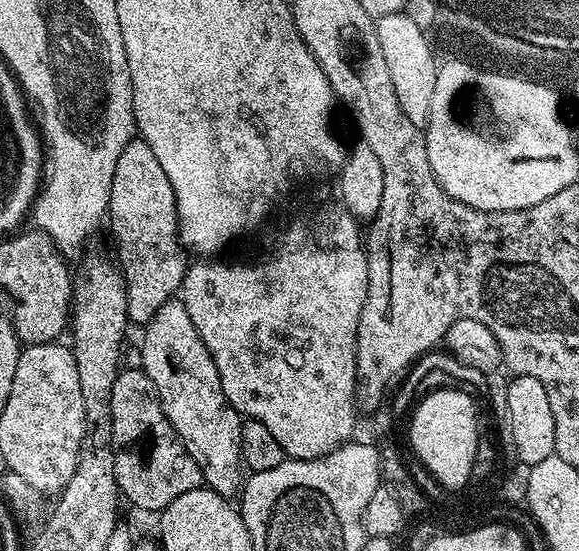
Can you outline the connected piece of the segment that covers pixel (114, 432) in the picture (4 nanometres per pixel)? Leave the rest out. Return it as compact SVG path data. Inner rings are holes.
M122 369L111 388L111 436L117 489L133 506L160 512L183 492L202 489L201 465L187 452L161 407L155 384L144 369Z

